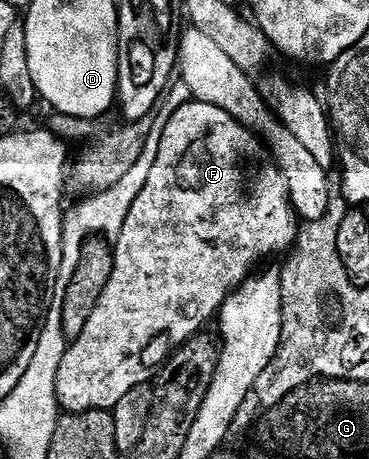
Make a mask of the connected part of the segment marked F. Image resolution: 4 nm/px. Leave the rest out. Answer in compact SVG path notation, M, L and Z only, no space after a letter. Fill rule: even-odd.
M195 99L183 102L170 117L168 126L164 128L156 162L148 173L148 182L144 190L140 190L136 202L132 202L132 210L128 210L128 218L124 218L122 232L113 241L112 278L108 278L108 286L104 286L104 294L100 294L100 302L96 302L96 310L92 310L92 318L88 318L88 326L84 326L84 334L80 334L80 338L76 338L67 347L64 358L60 362L60 370L56 374L56 394L59 405L66 412L113 410L116 402L120 402L120 398L124 398L128 390L141 384L150 384L155 379L156 373L170 359L172 349L181 348L186 341L199 335L205 329L202 327L205 326L206 320L212 319L213 316L215 319L221 313L222 303L229 298L231 292L241 288L251 279L250 271L261 260L266 260L269 256L276 255L277 252L287 251L286 253L289 253L297 245L299 239L300 220L296 215L294 203L290 201L288 178L286 173L279 168L269 147L246 125L239 124L236 118L232 118L232 114Z

